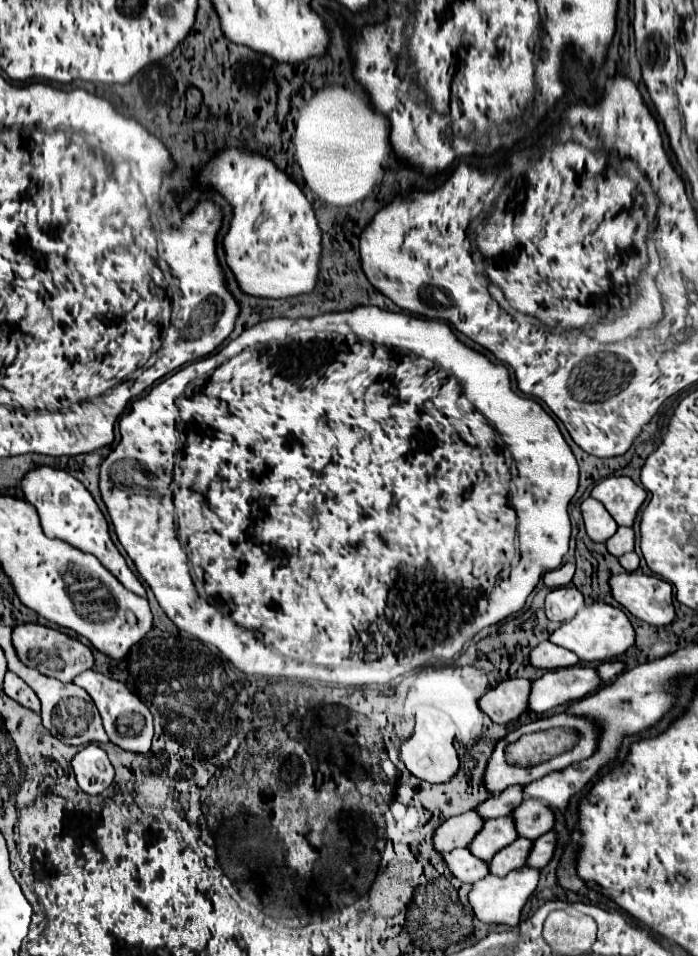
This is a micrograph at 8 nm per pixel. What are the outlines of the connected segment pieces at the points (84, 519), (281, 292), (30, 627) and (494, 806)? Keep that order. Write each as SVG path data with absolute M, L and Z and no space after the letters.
M39 467L25 475L25 479L21 481L21 489L25 493L25 499L37 509L47 537L61 539L61 541L69 543L71 547L79 547L79 551L95 555L99 559L99 563L123 583L125 589L133 591L139 597L145 597L143 583L129 571L125 557L113 545L113 541L109 537L109 527L107 527L107 521L105 521L101 509L93 501L91 493L75 477L71 477L65 471L55 471L51 467Z
M235 147L221 151L199 175L203 187L217 189L231 205L233 219L225 235L223 247L227 255L227 265L233 269L241 289L249 295L281 299L291 295L309 293L315 287L319 273L319 255L321 255L321 231L315 221L315 213L301 193L299 185L291 181L283 171L279 171L269 159L261 155L249 155Z
M39 623L17 625L13 629L13 645L17 649L19 659L27 667L33 667L39 673L43 673L47 677L55 677L63 683L71 683L79 673L83 673L87 669L93 669L93 665L95 665L93 649L89 645L81 643L79 639L75 639L75 637L71 637L71 635L59 631L59 629L39 625Z
M513 785L509 789L505 789L499 795L489 797L485 803L481 803L477 807L479 815L483 819L495 819L495 817L505 817L513 813L513 807L517 807L517 803L523 801L523 785Z

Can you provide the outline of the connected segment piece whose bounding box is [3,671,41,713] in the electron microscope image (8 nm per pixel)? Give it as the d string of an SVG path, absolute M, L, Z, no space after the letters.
M9 671L9 673L5 675L3 691L5 691L11 699L15 699L17 703L21 703L23 707L29 707L29 709L35 711L35 713L41 711L41 703L39 703L39 699L37 699L35 691L33 691L27 683L23 683L23 679L21 679L19 675L13 675L13 671Z

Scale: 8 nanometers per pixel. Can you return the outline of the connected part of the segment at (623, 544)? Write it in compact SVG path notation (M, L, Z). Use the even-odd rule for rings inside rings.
M619 527L617 533L615 533L611 539L607 539L605 545L607 545L607 549L609 549L611 555L621 557L623 553L633 551L633 545L635 545L635 533L633 533L631 527Z

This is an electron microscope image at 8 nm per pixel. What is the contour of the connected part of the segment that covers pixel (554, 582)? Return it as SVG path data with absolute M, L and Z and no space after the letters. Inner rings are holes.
M569 561L569 563L565 563L563 567L553 569L553 571L545 573L543 581L545 581L545 585L549 585L549 587L561 587L561 585L571 583L573 573L575 573L575 563L571 563L571 561Z

